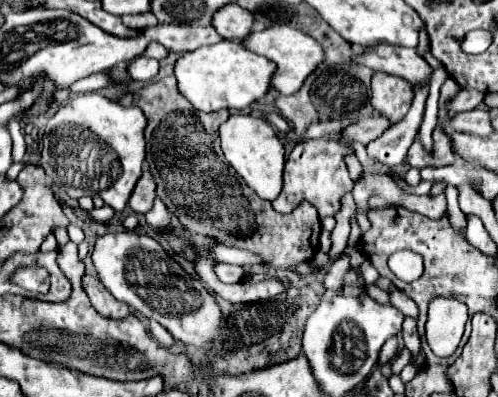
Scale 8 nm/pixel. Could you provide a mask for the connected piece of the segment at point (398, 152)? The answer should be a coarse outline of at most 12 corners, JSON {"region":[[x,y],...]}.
{"region":[[413,86],[413,102],[401,122],[367,146],[387,168],[405,162],[419,132],[429,86]]}

